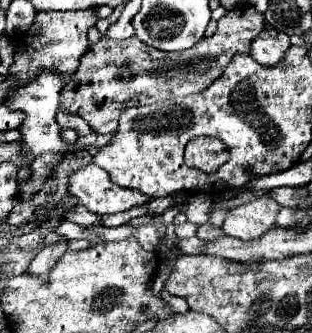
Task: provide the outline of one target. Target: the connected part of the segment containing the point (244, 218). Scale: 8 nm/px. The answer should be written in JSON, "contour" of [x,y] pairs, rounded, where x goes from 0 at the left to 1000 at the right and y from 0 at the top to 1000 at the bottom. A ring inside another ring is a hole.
{"contour":[[[869,592],[811,598],[804,610],[766,616],[734,634],[728,658],[715,664],[715,694],[721,706],[760,712],[772,724],[830,718],[881,682],[894,628],[894,610]]]}

